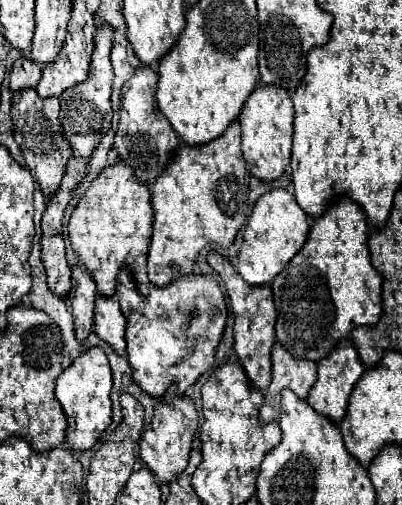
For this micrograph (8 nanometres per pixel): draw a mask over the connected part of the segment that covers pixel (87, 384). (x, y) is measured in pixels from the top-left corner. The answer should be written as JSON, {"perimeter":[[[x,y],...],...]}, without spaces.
{"perimeter":[[[89,348],[57,378],[55,396],[67,416],[67,442],[71,450],[89,450],[111,424],[111,368],[101,348]]]}

